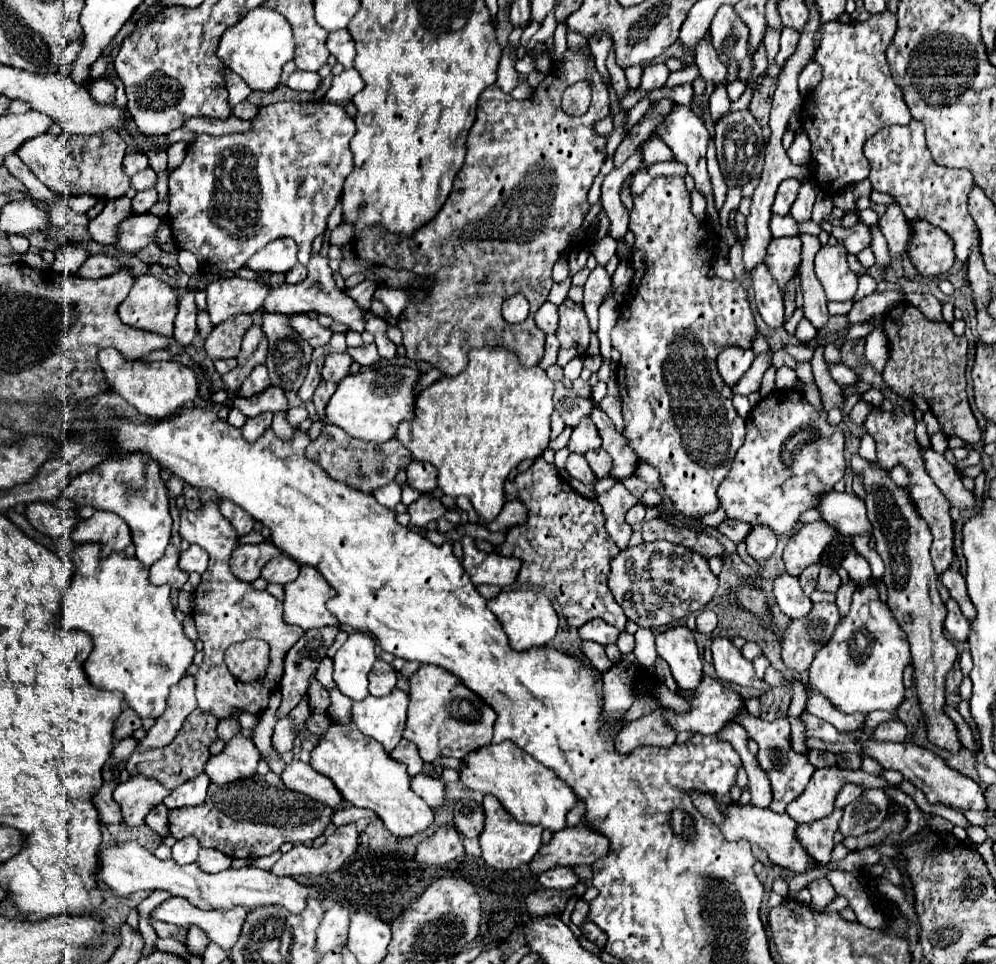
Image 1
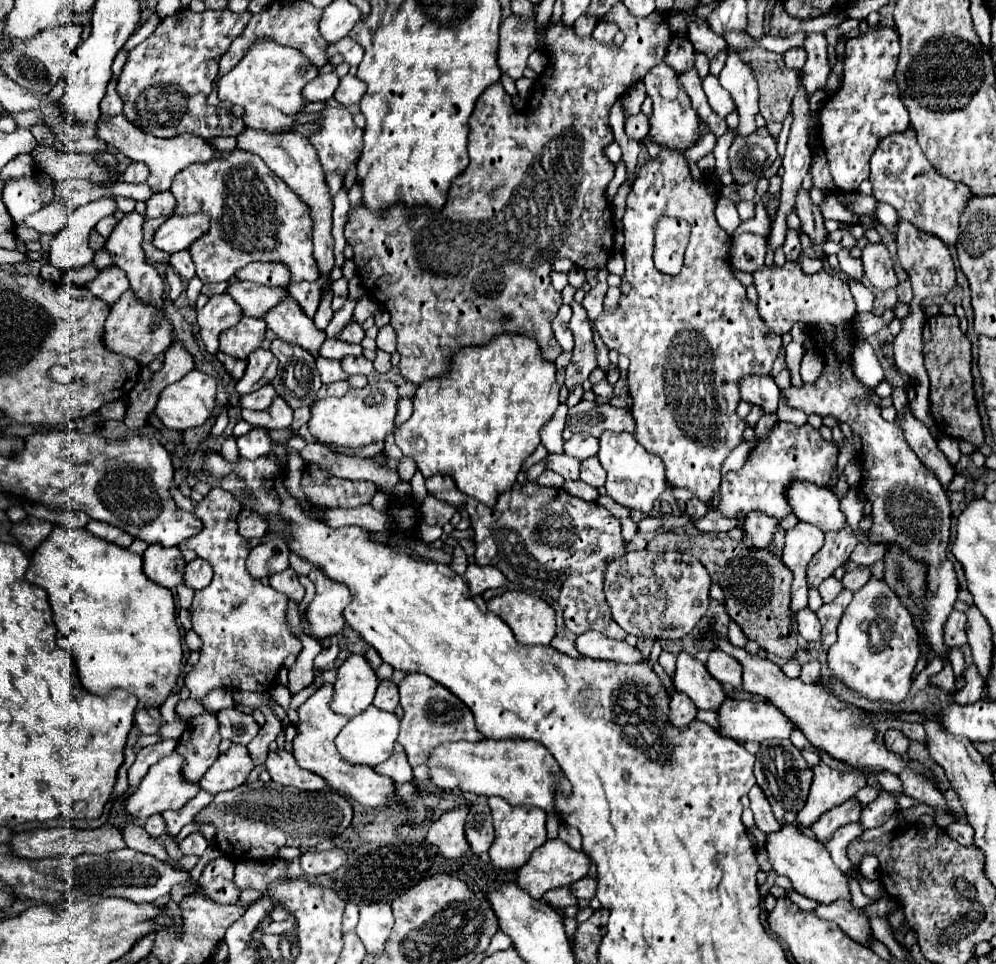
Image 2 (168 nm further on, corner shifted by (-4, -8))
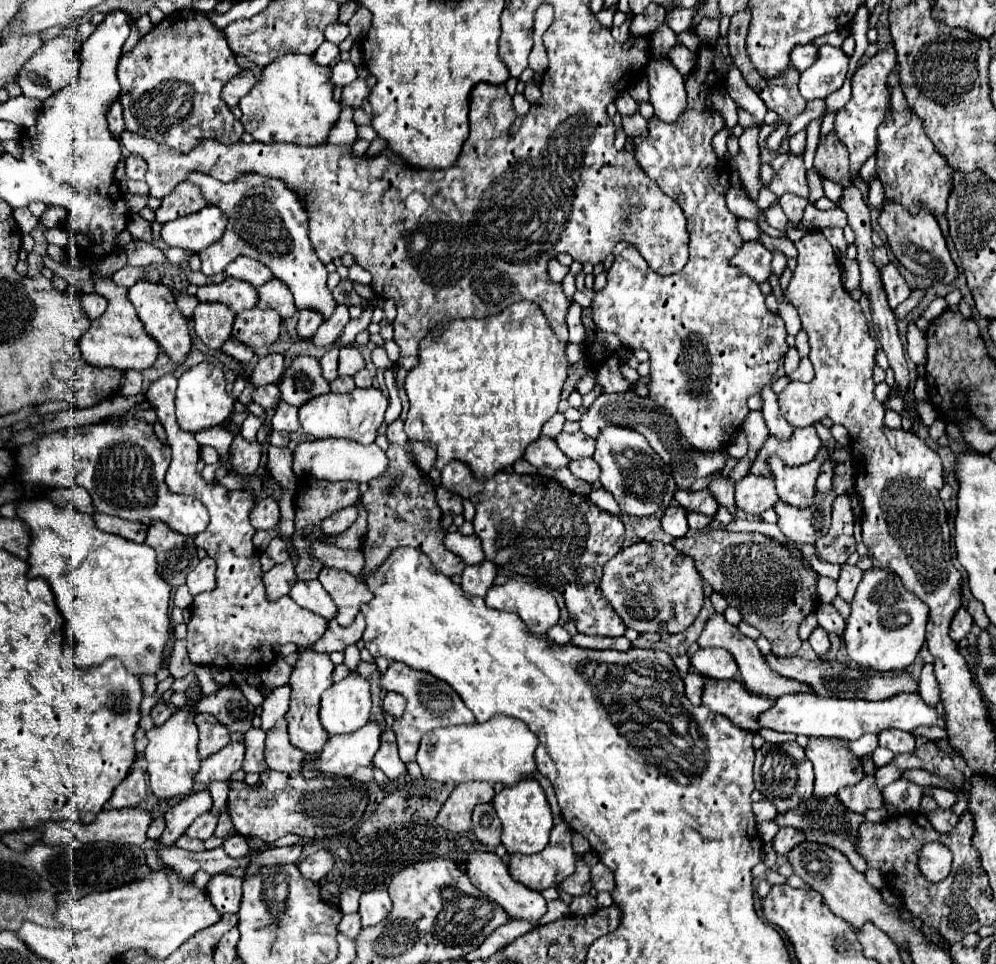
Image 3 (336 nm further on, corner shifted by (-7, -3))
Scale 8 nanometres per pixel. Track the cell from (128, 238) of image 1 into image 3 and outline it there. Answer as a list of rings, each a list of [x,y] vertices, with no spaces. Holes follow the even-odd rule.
[[[207,205],[197,215],[187,215],[163,225],[163,241],[179,249],[207,249],[225,233],[227,215],[217,205]]]

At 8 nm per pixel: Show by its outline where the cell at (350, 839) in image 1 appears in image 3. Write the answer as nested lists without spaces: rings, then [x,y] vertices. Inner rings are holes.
[[[321,849],[315,855],[305,857],[297,867],[299,867],[299,871],[301,871],[301,875],[305,879],[319,883],[333,869],[333,863],[335,863],[333,855],[329,851],[325,851],[325,849]]]

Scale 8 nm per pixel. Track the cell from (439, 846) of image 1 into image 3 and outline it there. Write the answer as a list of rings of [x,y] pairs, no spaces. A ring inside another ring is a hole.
[[[471,781],[461,783],[453,789],[449,799],[443,803],[437,823],[451,833],[463,835],[471,827],[471,813],[477,803],[487,803],[495,795],[493,783],[487,781]]]

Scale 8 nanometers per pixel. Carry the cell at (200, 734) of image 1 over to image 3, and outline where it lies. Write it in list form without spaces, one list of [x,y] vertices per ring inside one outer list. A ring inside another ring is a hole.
[[[199,713],[195,717],[195,723],[199,727],[199,757],[205,759],[219,749],[223,749],[229,743],[229,729],[221,725],[213,715]]]

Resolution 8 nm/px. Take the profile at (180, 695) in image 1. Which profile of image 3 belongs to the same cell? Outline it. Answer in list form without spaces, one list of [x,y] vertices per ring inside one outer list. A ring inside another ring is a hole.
[[[133,769],[129,777],[113,791],[113,797],[109,799],[111,809],[123,809],[123,807],[135,807],[145,799],[147,785],[145,785],[145,773],[141,769]]]

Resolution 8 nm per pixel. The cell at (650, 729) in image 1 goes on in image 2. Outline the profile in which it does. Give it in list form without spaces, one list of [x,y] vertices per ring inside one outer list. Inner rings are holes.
[[[674,692],[670,696],[670,716],[668,716],[668,720],[678,730],[684,730],[696,718],[696,710],[698,708],[694,706],[694,702],[686,694]]]

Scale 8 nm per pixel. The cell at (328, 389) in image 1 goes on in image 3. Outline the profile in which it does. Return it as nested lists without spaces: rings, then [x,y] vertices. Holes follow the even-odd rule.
[[[337,377],[335,381],[331,381],[331,391],[333,393],[351,393],[353,389],[355,389],[353,377]]]

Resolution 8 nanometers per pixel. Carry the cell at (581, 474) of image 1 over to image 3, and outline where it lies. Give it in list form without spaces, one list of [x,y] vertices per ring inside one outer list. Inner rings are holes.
[[[541,435],[537,441],[533,441],[525,453],[523,459],[529,461],[533,467],[567,467],[569,465],[569,457],[555,445],[555,441],[551,437]]]

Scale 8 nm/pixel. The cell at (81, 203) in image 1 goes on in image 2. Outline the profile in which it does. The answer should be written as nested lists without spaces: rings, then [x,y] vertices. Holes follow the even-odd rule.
[[[100,198],[78,206],[68,226],[50,242],[50,264],[64,272],[82,270],[92,264],[94,250],[88,246],[88,234],[100,218],[114,214],[114,210],[116,204],[112,198]]]

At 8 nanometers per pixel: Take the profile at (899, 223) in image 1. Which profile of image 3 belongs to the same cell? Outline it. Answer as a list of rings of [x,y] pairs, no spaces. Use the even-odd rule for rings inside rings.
[[[875,175],[869,183],[869,203],[877,209],[881,209],[881,205],[885,203],[885,195],[883,195],[883,183],[879,181],[879,177]]]

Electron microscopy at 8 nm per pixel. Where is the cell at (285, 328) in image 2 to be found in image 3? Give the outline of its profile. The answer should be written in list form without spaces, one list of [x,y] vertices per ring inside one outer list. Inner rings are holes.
[[[271,277],[265,285],[257,287],[257,295],[259,295],[259,303],[257,303],[259,309],[275,309],[283,319],[287,319],[297,311],[289,287],[277,277]]]

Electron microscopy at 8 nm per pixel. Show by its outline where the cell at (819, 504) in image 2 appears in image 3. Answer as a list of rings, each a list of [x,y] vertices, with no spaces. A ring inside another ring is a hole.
[[[821,447],[821,451],[811,463],[799,467],[789,467],[781,461],[781,457],[769,455],[767,465],[775,477],[779,499],[795,507],[809,507],[809,503],[813,503],[813,491],[819,467],[825,459],[829,459],[829,451],[825,447]]]

